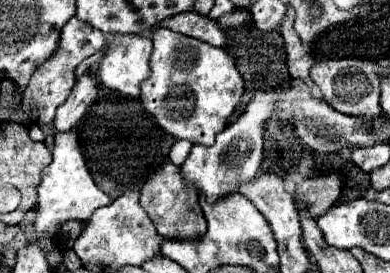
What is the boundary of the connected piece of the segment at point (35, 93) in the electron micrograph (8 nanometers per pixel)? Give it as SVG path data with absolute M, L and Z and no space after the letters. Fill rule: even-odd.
M71 18L67 22L67 26L61 30L61 44L59 44L57 54L53 58L49 58L39 70L35 70L35 74L29 80L27 90L23 92L23 104L21 104L23 112L27 112L37 126L45 126L45 124L53 122L55 110L67 100L67 96L75 84L77 64L81 60L89 58L91 54L95 54L103 44L105 44L105 34L101 30L95 30L93 26L79 22L77 18Z

